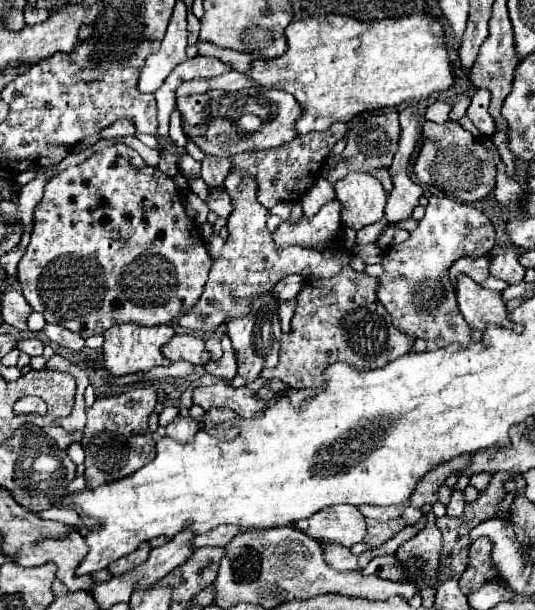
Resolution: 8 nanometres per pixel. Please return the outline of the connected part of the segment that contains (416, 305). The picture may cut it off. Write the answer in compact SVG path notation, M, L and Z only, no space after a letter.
M432 196L420 226L410 234L410 240L390 248L382 258L384 274L378 278L378 300L392 316L392 324L412 336L422 338L434 348L460 342L470 344L470 326L462 318L456 304L456 288L448 278L450 266L466 254L490 252L494 248L492 222L470 204L456 202L448 196Z

